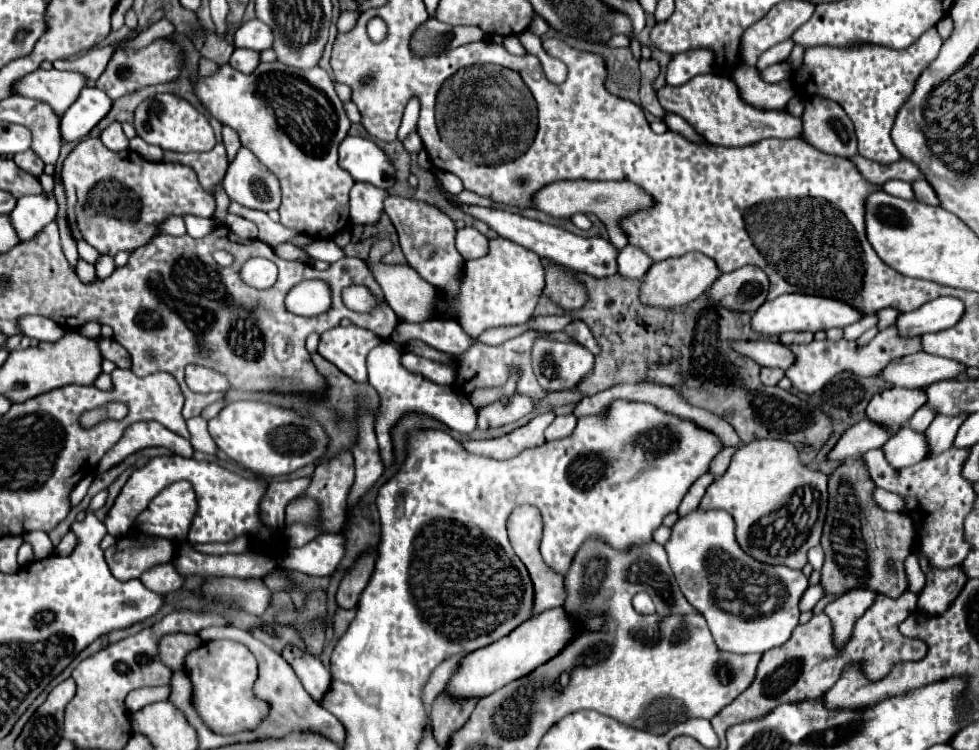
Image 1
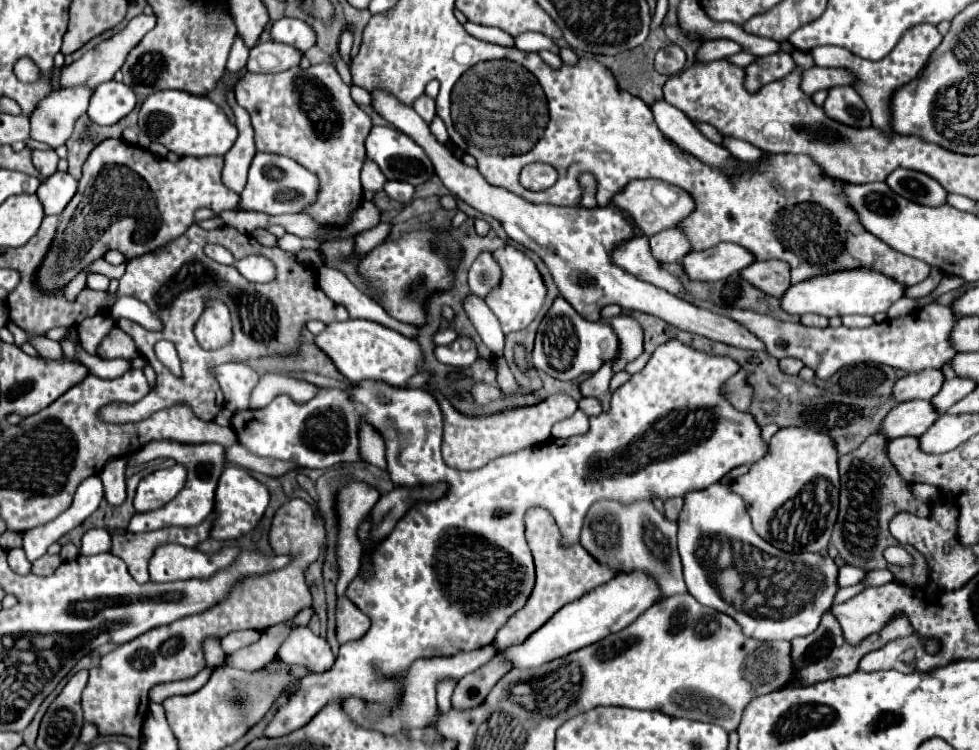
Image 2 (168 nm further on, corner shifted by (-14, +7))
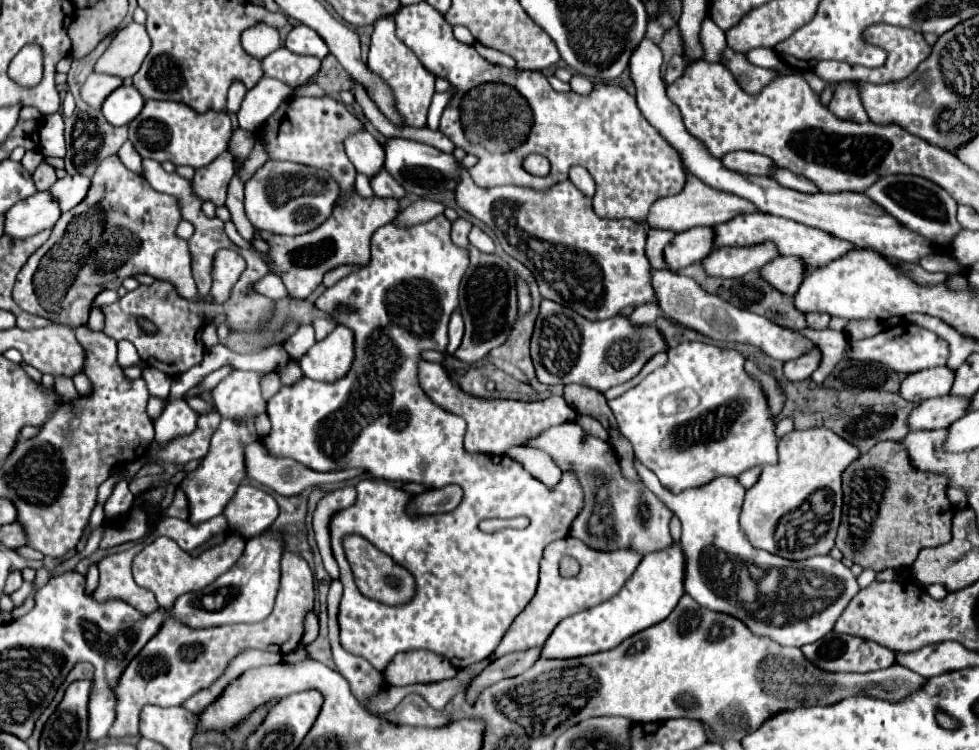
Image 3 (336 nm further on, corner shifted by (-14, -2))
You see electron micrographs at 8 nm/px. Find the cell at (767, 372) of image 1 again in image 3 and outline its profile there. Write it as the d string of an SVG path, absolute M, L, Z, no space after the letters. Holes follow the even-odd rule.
M814 350L812 354L804 354L804 356L784 364L784 376L792 382L806 380L818 368L818 362L820 362L820 350Z

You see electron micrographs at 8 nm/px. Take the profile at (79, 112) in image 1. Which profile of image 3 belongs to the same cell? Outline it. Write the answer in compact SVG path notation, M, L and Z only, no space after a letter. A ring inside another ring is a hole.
M134 86L116 88L102 104L102 114L112 126L130 124L142 110L144 98Z

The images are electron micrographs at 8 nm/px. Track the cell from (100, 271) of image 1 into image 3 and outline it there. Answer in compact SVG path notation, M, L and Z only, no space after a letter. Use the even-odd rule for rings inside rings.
M94 306L94 308L90 310L88 326L92 326L92 330L102 330L102 328L104 328L104 314L102 314L102 308L100 308L100 306Z

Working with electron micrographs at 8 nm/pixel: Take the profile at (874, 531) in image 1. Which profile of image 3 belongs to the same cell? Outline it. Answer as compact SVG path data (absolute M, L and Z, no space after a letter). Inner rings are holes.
M878 442L870 452L856 458L842 474L842 490L844 506L842 522L836 536L836 548L844 554L844 558L860 564L862 568L872 568L874 572L882 572L888 568L908 568L916 560L920 548L940 546L952 538L950 528L954 510L946 498L944 476L912 470L908 454L900 442Z

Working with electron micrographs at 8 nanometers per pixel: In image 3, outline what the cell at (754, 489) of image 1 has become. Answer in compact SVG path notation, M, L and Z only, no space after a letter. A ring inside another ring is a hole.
M810 428L810 430L794 430L786 434L778 442L778 464L776 466L764 466L758 482L746 490L742 514L740 514L740 526L752 546L762 548L770 554L782 556L786 560L804 560L818 554L828 554L834 548L836 530L840 524L840 512L842 512L842 488L840 488L840 476L848 468L848 464L860 456L856 452L856 446L850 446L844 438L834 434L828 428Z

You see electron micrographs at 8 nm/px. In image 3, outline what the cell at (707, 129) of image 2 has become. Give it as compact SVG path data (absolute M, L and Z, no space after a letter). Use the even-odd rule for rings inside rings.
M744 150L724 154L722 162L734 172L756 174L756 176L770 176L770 168L774 168L774 162L768 156L756 152L744 152Z

